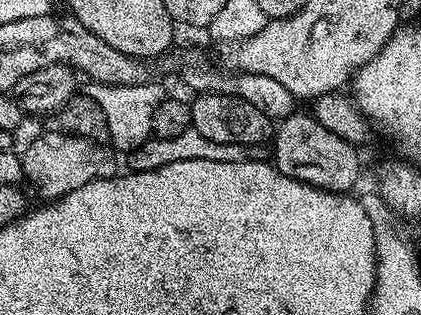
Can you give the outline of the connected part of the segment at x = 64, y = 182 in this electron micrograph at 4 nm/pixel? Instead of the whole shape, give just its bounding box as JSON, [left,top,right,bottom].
[22,130,119,201]

